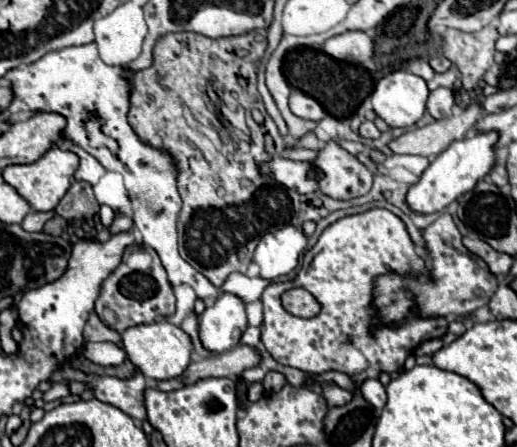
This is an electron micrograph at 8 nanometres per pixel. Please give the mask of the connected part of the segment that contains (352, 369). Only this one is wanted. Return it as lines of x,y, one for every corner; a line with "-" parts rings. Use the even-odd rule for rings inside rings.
373,208
363,214
353,214
339,218
331,226
323,230
317,244
305,254
301,270
293,280
269,284
261,296
263,302
263,326
261,326
261,342
267,352
283,366
299,368
309,374
323,374
329,370
337,370
347,374
355,390
353,394
361,394
361,384
369,378
379,378
381,372
393,374
397,368
403,366
405,358
423,342
433,338
443,338
447,332
447,318
421,318
421,312
413,308
409,316
401,324
387,324
381,320
379,310
373,306
373,288
379,276
383,274
401,274
401,276
429,276
429,268
425,260
415,252
415,242
411,240
405,222
395,216
387,208
-
283,288
307,288
321,306
321,312
313,318
297,318
289,316
281,306
281,292

